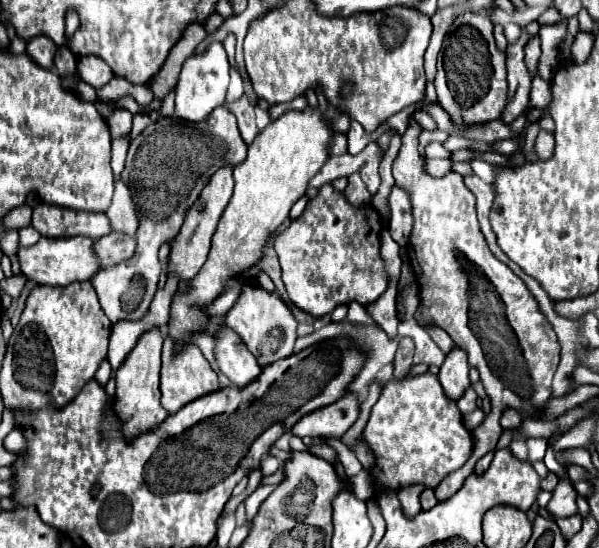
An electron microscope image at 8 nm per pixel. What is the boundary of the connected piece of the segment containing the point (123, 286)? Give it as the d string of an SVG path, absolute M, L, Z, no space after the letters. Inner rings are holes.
M227 107L213 109L209 117L199 123L167 119L159 115L157 121L151 121L151 125L133 139L127 153L125 169L121 173L121 181L129 187L135 211L139 215L137 251L131 259L101 269L91 279L101 307L111 323L117 323L121 319L139 321L141 317L145 317L157 291L159 275L163 271L159 263L159 247L177 237L181 223L185 221L185 211L193 205L193 201L197 201L211 175L227 163L241 163L245 159L245 151L247 143L241 139L237 121L231 111L227 111ZM215 139L217 143L221 143L221 151L217 151L217 155Z

